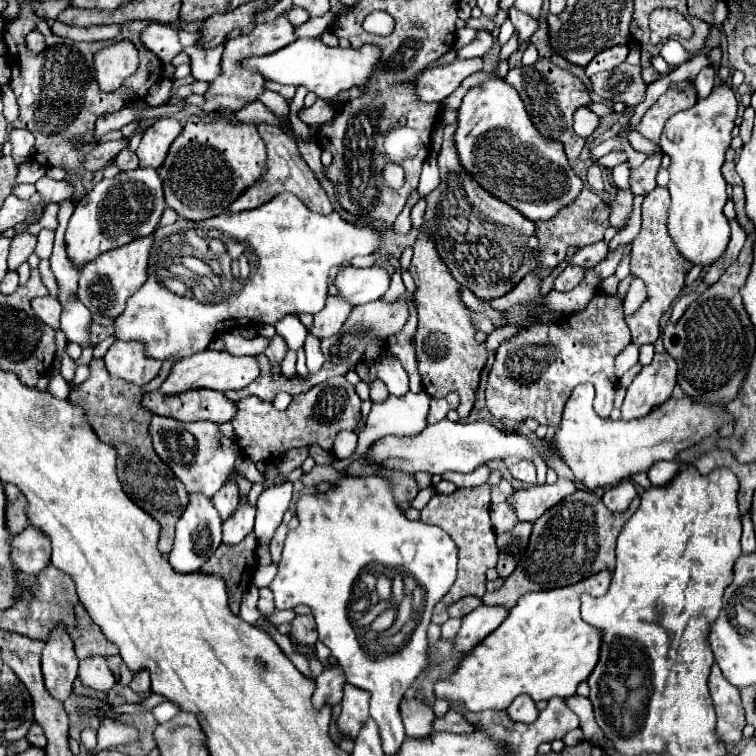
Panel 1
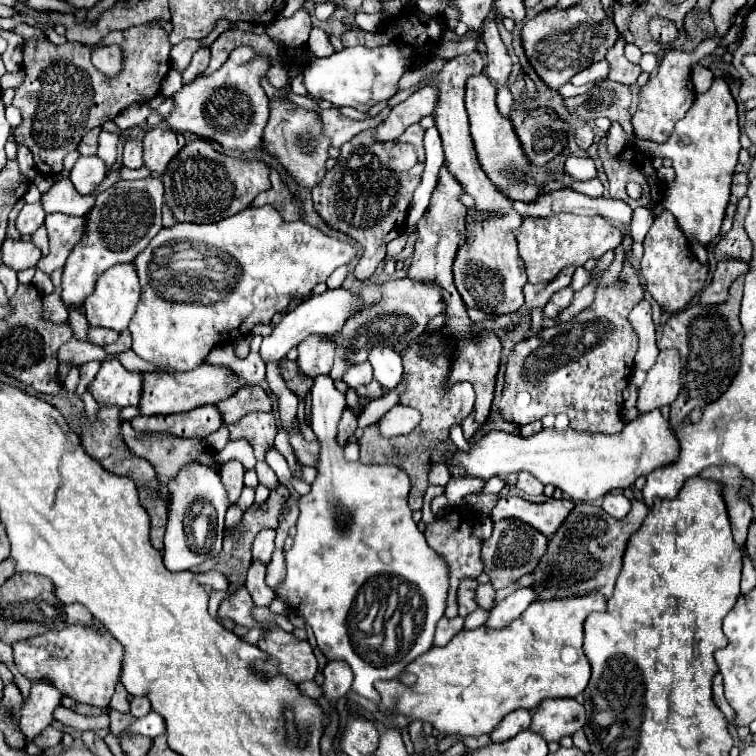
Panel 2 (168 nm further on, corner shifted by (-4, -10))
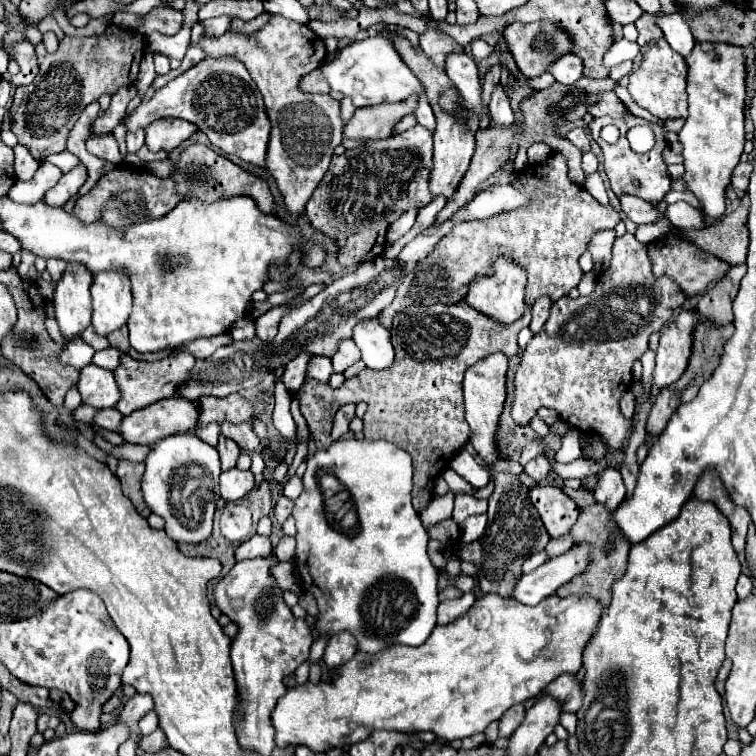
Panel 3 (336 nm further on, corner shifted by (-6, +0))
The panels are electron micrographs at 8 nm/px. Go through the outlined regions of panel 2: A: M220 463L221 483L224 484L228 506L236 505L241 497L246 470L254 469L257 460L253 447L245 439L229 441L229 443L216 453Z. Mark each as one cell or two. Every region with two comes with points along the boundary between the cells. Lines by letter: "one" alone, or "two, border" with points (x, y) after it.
A: two, border (220, 463), (236, 459), (246, 469)

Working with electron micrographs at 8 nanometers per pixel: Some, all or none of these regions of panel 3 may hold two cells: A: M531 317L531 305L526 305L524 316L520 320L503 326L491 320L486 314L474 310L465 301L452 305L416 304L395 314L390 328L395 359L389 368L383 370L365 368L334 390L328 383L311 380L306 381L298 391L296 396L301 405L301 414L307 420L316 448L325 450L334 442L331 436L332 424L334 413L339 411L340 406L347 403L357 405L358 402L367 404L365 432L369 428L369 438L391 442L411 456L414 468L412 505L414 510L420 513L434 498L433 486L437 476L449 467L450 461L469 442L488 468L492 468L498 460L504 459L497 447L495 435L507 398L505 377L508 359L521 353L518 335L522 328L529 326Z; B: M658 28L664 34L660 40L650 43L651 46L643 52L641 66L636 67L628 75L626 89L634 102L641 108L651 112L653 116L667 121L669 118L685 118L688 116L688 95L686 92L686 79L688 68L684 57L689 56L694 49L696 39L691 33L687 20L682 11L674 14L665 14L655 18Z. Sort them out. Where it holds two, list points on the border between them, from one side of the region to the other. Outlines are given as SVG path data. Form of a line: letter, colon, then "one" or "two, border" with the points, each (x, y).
A: two, border (507, 359), (501, 352), (496, 351), (475, 362), (463, 374), (461, 394), (470, 441)
B: two, border (664, 37), (677, 52), (684, 56)

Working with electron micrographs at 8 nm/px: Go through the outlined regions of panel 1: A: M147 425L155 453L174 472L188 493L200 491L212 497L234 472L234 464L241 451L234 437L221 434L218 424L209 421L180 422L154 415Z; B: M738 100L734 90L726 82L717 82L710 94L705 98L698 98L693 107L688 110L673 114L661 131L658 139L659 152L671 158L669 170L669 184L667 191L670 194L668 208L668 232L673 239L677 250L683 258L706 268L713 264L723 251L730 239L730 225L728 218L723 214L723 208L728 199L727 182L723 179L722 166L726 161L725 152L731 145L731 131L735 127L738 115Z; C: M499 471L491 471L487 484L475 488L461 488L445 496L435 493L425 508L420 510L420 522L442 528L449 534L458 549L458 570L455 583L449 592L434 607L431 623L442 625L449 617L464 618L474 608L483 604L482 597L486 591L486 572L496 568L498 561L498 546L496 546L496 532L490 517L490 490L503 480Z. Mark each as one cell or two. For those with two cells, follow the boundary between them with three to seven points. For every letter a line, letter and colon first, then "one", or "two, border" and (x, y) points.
A: one
B: one
C: two, border (481, 598), (476, 595), (465, 595), (447, 609), (449, 616)

